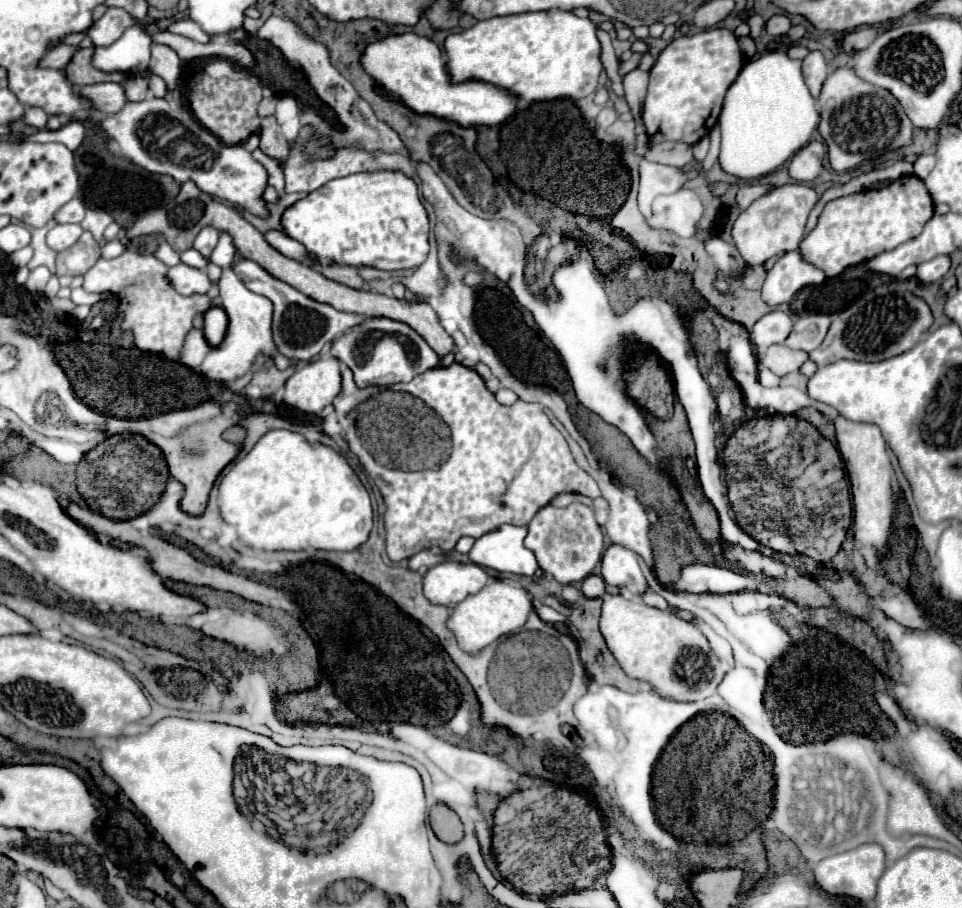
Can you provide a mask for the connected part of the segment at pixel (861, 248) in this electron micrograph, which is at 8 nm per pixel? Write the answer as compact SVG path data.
M915 175L901 177L887 187L867 189L829 201L819 215L815 229L801 241L799 249L807 261L821 267L827 277L839 275L843 269L869 261L883 251L891 251L901 243L921 235L923 225L933 215L933 201Z

